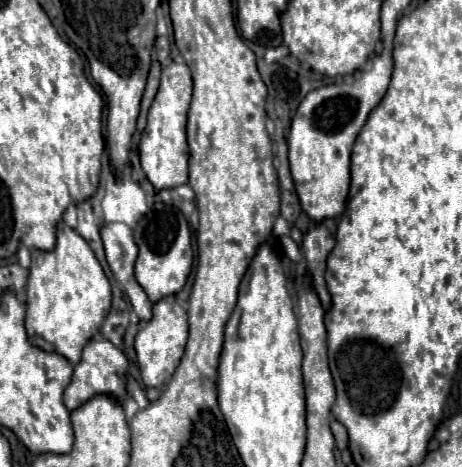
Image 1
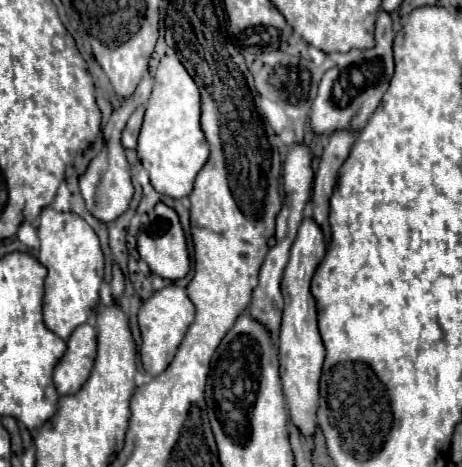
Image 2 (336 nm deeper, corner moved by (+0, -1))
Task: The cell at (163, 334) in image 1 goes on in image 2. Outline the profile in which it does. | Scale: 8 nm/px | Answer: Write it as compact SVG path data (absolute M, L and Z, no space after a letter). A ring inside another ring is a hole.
M174 284L154 292L154 296L150 296L148 302L140 308L138 312L138 326L142 332L140 358L142 358L144 370L150 376L162 374L168 368L168 362L172 362L172 358L176 356L176 350L184 340L184 334L188 332L192 320L194 320L194 304L190 302L186 290Z

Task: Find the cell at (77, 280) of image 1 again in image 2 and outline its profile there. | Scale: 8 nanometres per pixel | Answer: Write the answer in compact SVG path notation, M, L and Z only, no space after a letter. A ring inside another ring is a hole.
M44 208L38 218L38 262L48 270L44 282L44 324L68 340L68 334L88 320L98 306L98 290L104 278L104 254L94 230L78 214Z

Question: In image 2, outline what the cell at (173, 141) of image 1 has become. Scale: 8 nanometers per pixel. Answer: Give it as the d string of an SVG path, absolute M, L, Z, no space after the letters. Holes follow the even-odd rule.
M164 56L158 64L138 138L138 158L148 162L152 186L170 198L182 198L192 192L194 178L208 158L208 144L200 128L200 92L176 56Z

